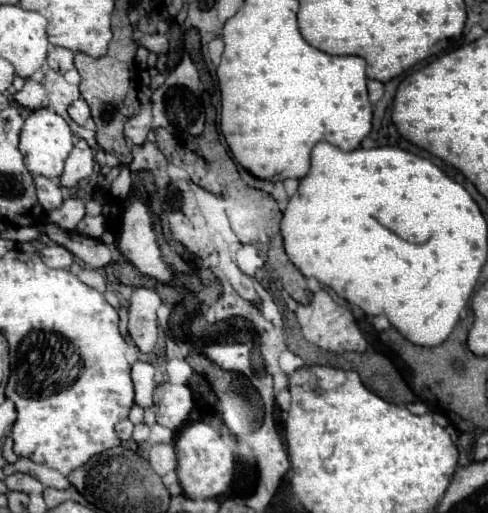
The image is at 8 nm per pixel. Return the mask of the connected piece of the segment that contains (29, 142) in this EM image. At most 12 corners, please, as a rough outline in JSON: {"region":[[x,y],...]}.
{"region":[[32,111],[20,153],[32,175],[58,179],[72,151],[68,123]]}

